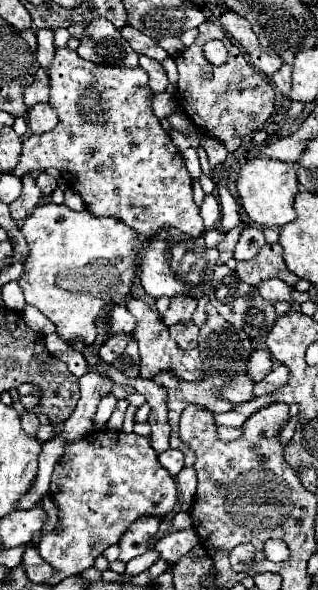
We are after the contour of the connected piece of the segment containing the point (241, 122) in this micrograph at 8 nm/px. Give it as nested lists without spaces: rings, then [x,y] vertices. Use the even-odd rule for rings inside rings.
[[[205,21],[199,27],[199,37],[191,47],[187,47],[177,59],[179,69],[179,83],[177,83],[177,97],[181,99],[183,111],[187,117],[197,125],[197,129],[217,137],[223,141],[229,153],[233,153],[245,135],[261,129],[261,125],[271,117],[275,107],[275,91],[273,85],[263,77],[263,73],[257,73],[253,65],[245,59],[239,47],[231,43],[231,39],[225,37],[223,29],[211,21]],[[209,39],[221,39],[229,51],[229,59],[225,65],[215,67],[209,65],[203,57],[203,47]]]

